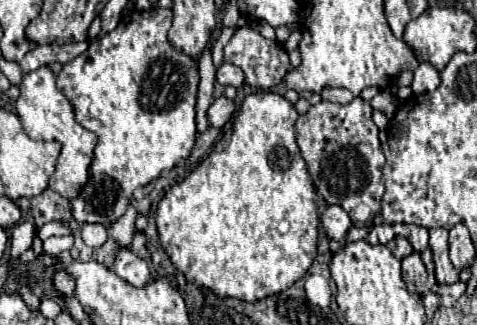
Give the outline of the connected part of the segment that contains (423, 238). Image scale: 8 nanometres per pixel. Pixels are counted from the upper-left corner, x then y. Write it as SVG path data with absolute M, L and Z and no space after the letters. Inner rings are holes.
M398 223L393 225L394 232L397 236L404 236L413 244L417 252L423 252L429 242L429 228L415 226L415 224Z

